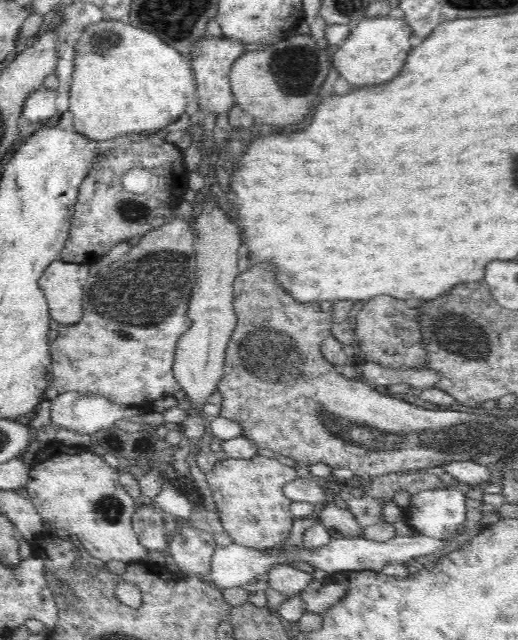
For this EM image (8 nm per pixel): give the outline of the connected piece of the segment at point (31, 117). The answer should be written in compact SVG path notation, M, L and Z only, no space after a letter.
M41 87L26 99L25 109L22 111L22 125L24 123L40 123L49 120L58 113L56 90Z

